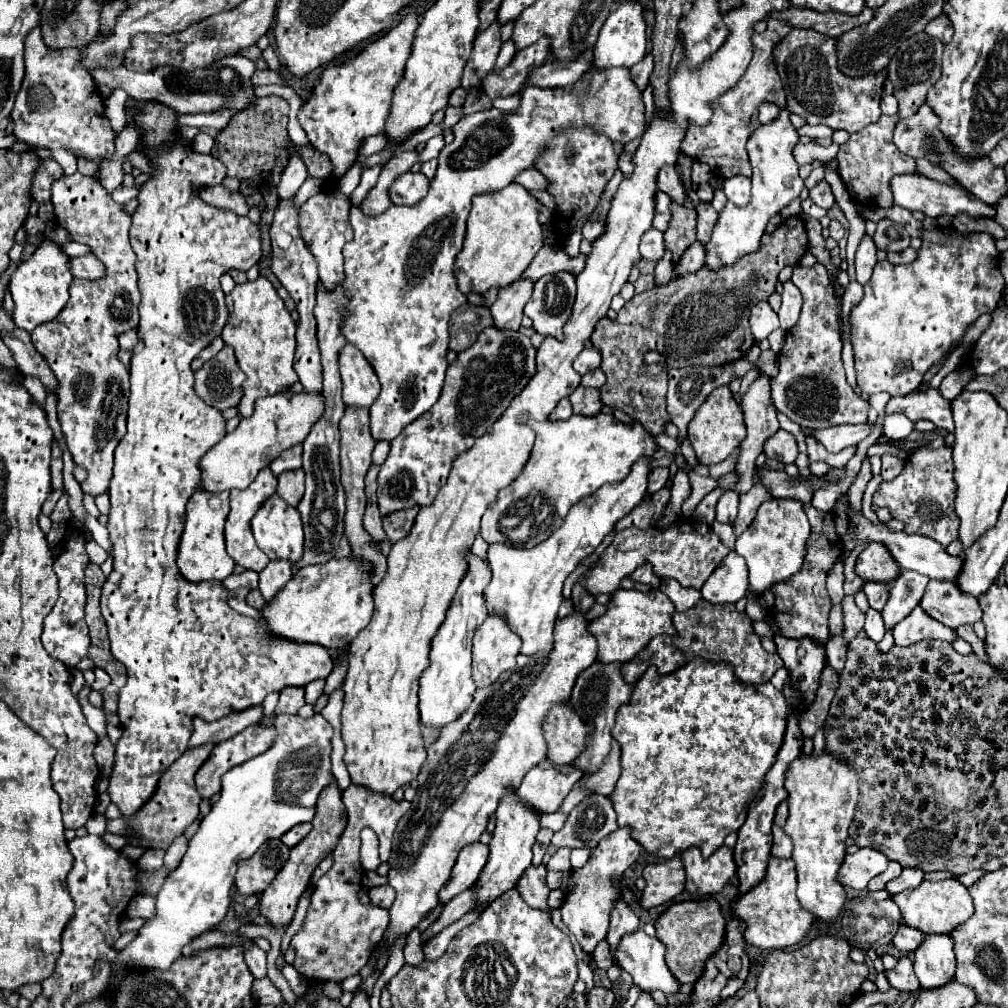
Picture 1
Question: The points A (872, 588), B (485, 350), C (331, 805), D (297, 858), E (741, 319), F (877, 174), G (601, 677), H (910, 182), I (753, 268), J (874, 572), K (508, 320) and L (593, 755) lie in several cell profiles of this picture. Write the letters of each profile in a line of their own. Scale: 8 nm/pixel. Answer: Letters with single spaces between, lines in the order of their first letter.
A
B
C D
E I
F
G L
H
J
K

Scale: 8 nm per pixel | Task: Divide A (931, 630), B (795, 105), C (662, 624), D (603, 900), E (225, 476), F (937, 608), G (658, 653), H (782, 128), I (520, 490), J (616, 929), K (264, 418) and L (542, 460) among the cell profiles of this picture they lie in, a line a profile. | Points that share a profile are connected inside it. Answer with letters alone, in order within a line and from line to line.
A
B
C
D
E K
F
G
H
I L
J

